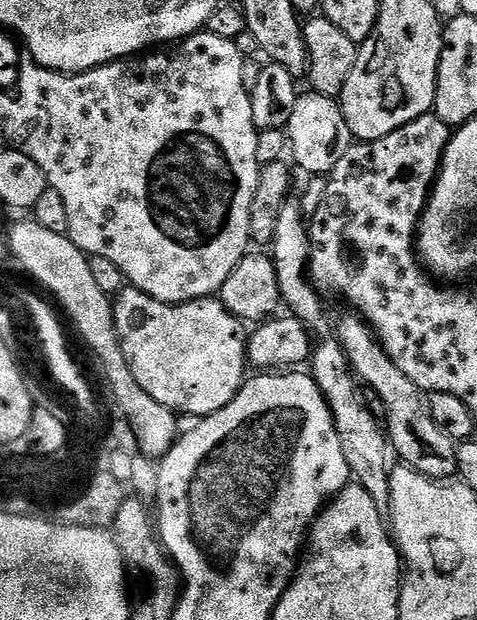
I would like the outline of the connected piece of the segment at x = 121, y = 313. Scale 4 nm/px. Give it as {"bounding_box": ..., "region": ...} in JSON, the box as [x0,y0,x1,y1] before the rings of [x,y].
{"bounding_box":[113,285,249,417],"region":[[[127,285],[114,296],[113,302],[117,337],[121,341],[125,361],[133,377],[141,385],[141,389],[145,389],[145,393],[149,393],[153,401],[161,401],[161,405],[165,405],[180,416],[202,417],[225,409],[225,405],[229,405],[229,401],[237,397],[248,374],[246,371],[249,371],[247,361],[249,335],[243,320],[229,313],[229,309],[225,309],[225,305],[218,297],[194,299],[188,303],[166,303]]]}

